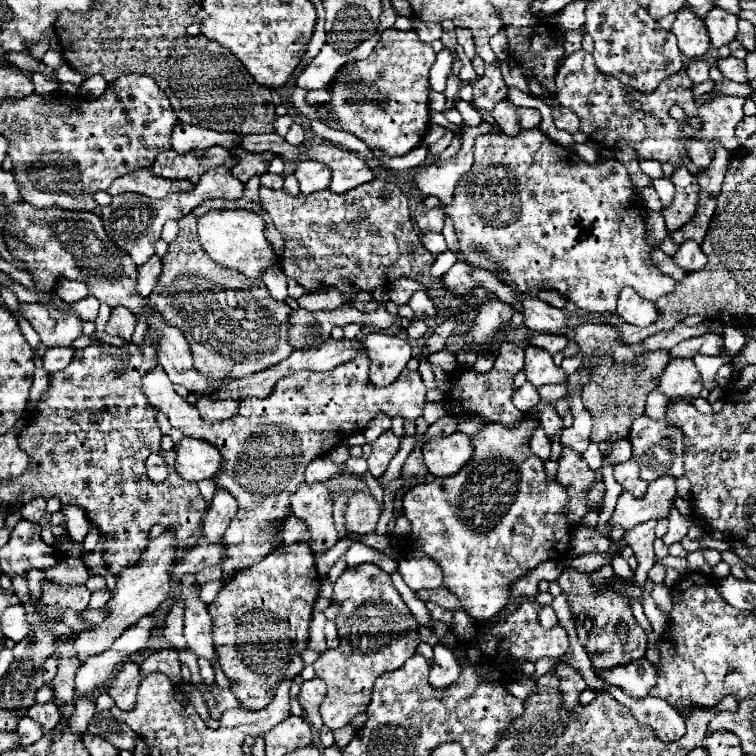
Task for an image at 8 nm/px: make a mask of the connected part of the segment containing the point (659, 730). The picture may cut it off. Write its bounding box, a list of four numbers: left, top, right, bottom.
[608,687,686,743]

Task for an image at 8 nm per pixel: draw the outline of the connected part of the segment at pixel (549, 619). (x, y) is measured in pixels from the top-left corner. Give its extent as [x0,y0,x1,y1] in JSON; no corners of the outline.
[538,605,558,627]

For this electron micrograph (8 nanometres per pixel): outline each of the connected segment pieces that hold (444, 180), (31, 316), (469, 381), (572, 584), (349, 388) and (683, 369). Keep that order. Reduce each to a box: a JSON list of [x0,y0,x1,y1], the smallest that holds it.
[[414,123,492,205],[18,303,82,347],[444,343,524,425],[558,569,646,669],[142,357,426,575],[658,359,702,397]]

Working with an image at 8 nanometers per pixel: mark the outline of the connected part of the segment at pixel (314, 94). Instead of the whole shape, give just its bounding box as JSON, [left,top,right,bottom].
[306,89,331,104]

